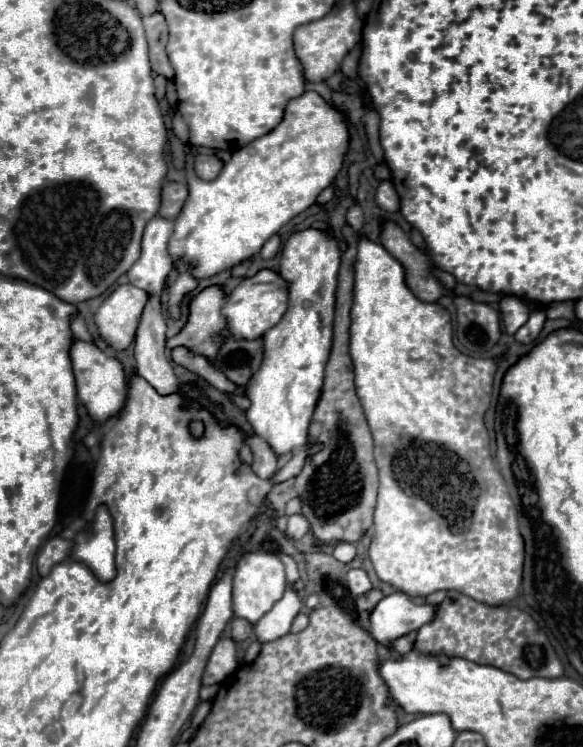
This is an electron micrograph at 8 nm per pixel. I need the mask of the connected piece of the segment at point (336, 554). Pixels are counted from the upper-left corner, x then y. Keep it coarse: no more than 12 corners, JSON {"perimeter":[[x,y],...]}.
{"perimeter":[[340,541],[332,547],[332,557],[348,563],[356,555],[356,545]]}

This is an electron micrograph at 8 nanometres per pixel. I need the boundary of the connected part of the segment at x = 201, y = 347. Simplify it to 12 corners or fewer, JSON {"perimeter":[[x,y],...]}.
{"perimeter":[[220,285],[198,291],[168,347],[210,361],[224,343]]}

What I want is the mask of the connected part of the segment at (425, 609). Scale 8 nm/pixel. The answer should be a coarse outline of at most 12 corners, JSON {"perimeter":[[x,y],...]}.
{"perimeter":[[396,591],[376,603],[366,631],[390,649],[432,621],[436,607]]}

